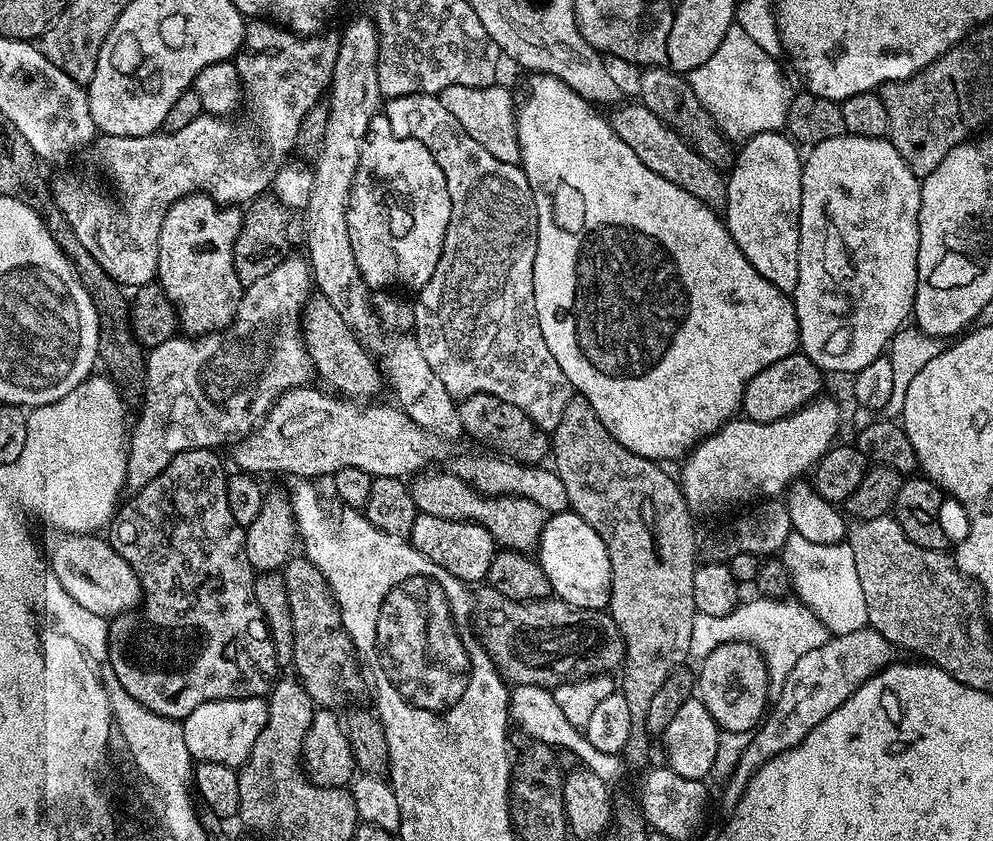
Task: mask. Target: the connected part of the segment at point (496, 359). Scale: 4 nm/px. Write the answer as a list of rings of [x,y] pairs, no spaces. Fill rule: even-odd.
[[[419,92],[418,94],[406,94],[385,99],[382,104],[382,115],[390,122],[390,130],[394,130],[394,134],[422,142],[422,146],[430,149],[438,166],[444,172],[446,190],[450,190],[452,209],[450,210],[450,226],[446,230],[446,238],[444,239],[444,249],[438,258],[438,266],[434,270],[430,282],[426,282],[426,286],[419,289],[420,301],[415,301],[414,304],[414,335],[422,350],[422,358],[426,358],[426,362],[430,362],[430,370],[434,370],[434,374],[438,374],[442,386],[446,386],[446,390],[453,398],[490,394],[511,404],[521,406],[529,406],[528,404],[563,406],[574,395],[574,389],[568,383],[566,374],[562,374],[562,366],[558,366],[558,362],[554,362],[554,354],[550,354],[550,346],[546,346],[546,338],[542,338],[542,330],[538,326],[536,307],[534,306],[536,207],[532,201],[532,187],[526,178],[523,167],[520,164],[502,162],[499,158],[494,158],[494,154],[490,154],[490,150],[486,146],[474,142],[474,138],[470,138],[470,134],[466,130],[462,130],[462,122],[458,122],[458,118],[454,118],[454,114],[450,114],[450,110],[446,110],[446,106],[442,106],[439,95]]]

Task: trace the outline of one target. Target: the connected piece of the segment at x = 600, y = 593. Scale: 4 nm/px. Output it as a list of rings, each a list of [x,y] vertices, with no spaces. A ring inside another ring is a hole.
[[[571,510],[557,512],[545,519],[538,545],[538,559],[550,582],[552,596],[555,599],[564,600],[575,608],[607,609],[610,602],[610,582],[612,581],[610,554],[606,554],[606,542],[602,542],[602,538],[594,530],[594,526],[590,526],[577,512]]]

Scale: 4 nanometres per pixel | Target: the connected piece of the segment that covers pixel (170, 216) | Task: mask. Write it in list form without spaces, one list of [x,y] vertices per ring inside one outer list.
[[[203,194],[184,196],[174,201],[162,222],[158,283],[176,305],[179,327],[191,337],[221,332],[236,319],[242,285],[232,263],[236,239],[243,225],[244,218],[239,207],[219,204],[212,197]]]

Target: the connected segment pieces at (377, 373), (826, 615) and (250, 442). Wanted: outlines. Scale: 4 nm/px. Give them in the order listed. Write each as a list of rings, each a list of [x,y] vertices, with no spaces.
[[[325,298],[316,299],[313,299],[302,313],[304,344],[308,347],[315,371],[319,375],[321,372],[338,388],[336,390],[339,393],[347,397],[360,402],[368,402],[379,397],[376,396],[380,392],[380,380],[382,382],[382,369],[379,363],[342,318],[342,314],[334,310],[332,303]]]
[[[793,532],[784,544],[782,559],[800,603],[807,606],[826,625],[832,636],[854,634],[854,630],[869,627],[866,597],[862,595],[858,566],[854,566],[854,554],[848,543],[819,544]]]
[[[305,386],[279,396],[268,419],[235,445],[235,467],[249,474],[289,472],[296,476],[292,478],[328,478],[343,468],[366,470],[374,478],[408,478],[432,466],[427,464],[447,458],[449,445],[444,437],[418,426],[399,406],[372,402],[364,407],[333,395],[319,392],[316,386]]]

